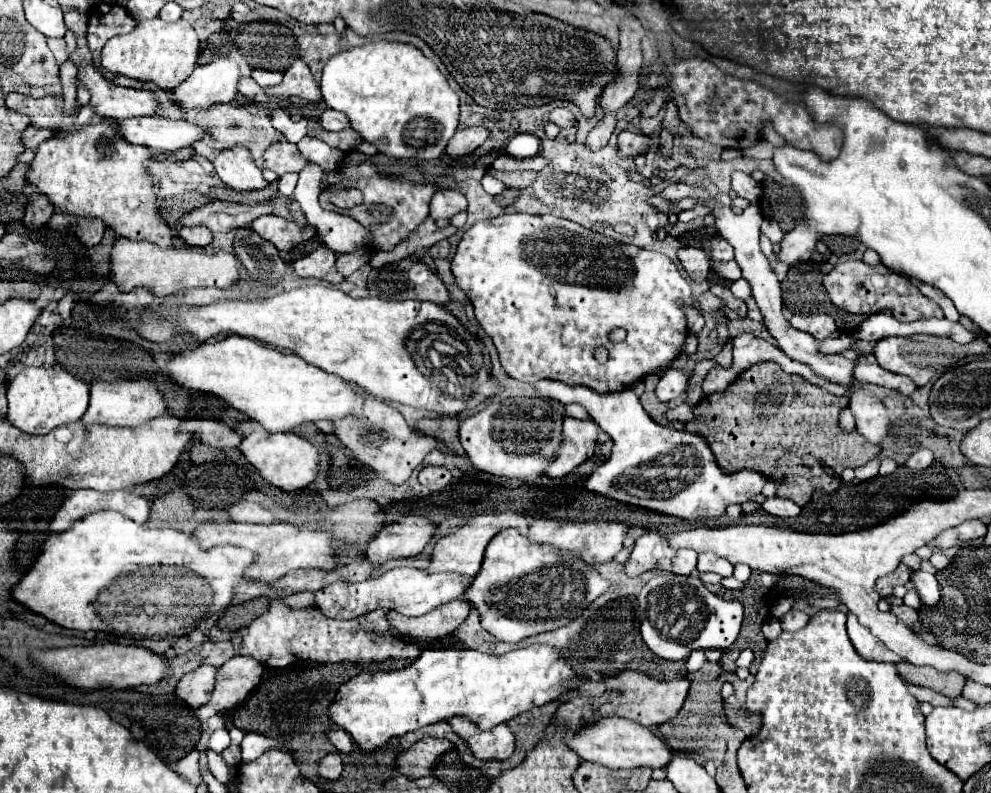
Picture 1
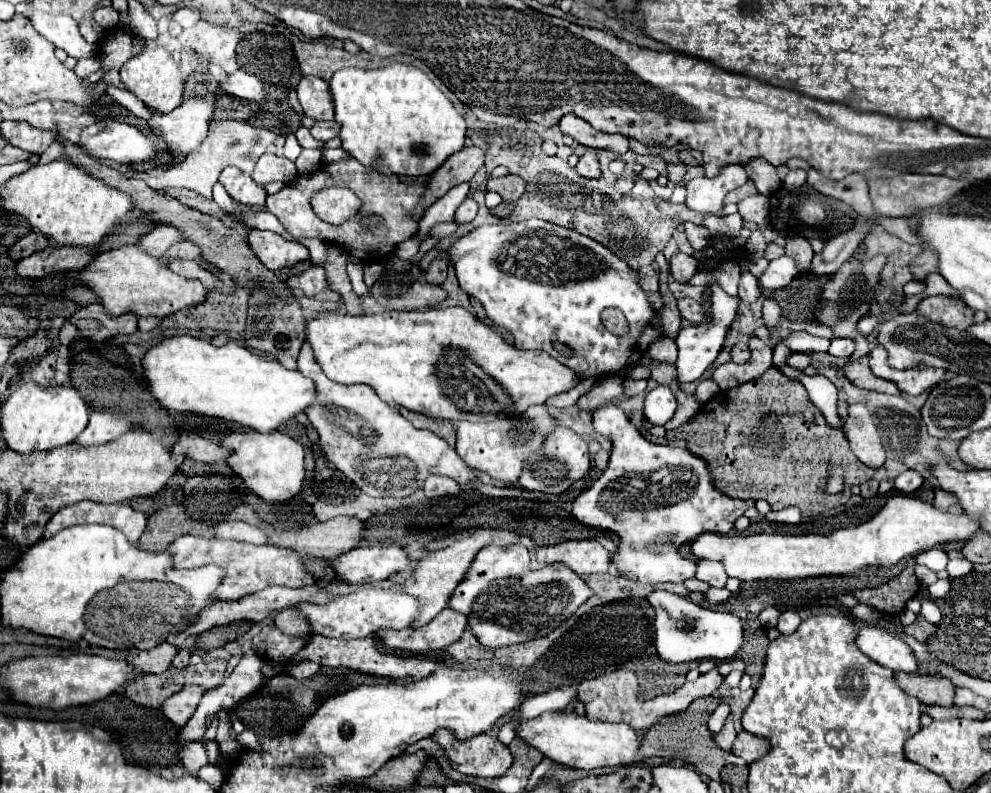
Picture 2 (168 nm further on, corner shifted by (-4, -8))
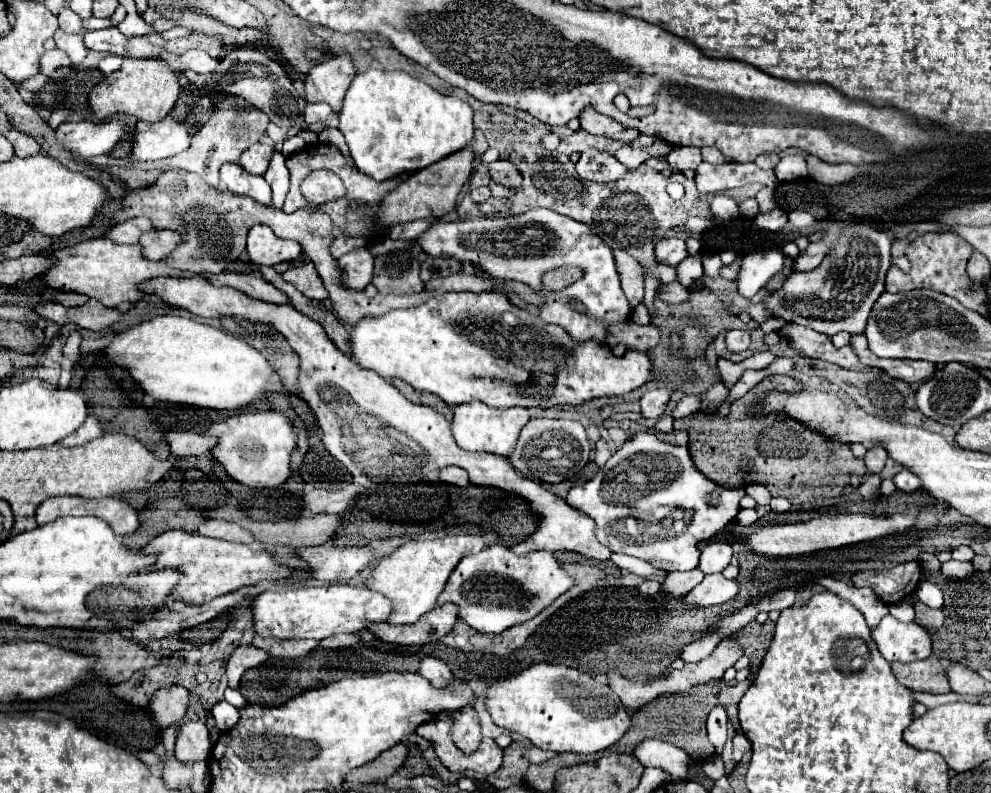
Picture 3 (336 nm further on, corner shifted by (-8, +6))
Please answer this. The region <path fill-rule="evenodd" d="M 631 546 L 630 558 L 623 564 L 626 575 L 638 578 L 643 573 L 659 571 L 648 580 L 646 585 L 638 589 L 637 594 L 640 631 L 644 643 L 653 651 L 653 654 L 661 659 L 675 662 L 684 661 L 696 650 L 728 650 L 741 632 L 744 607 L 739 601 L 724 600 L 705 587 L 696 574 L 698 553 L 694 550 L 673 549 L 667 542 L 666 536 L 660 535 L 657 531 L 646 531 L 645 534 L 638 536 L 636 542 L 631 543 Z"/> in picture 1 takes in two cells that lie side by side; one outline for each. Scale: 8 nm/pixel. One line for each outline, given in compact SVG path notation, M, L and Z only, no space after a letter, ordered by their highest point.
M646 531L631 543L630 558L623 564L626 575L638 578L646 572L669 572L676 575L697 573L698 553L670 547L666 536L657 531Z
M659 572L638 589L637 616L644 643L655 656L667 661L684 661L696 650L728 650L743 625L744 607L739 601L724 600L710 592L697 574Z

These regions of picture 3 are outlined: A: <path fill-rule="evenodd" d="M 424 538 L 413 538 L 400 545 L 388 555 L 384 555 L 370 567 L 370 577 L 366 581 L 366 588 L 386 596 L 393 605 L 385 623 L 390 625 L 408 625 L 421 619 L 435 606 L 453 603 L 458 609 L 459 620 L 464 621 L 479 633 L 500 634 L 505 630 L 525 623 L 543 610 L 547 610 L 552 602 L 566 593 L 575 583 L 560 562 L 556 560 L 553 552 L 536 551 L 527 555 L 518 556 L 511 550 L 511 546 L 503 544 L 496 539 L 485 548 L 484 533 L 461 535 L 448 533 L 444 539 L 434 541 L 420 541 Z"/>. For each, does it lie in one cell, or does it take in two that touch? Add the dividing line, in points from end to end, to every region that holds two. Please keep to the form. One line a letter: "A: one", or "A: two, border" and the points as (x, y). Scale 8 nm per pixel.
A: two, border (484, 548), (476, 553), (465, 556), (453, 568), (436, 599), (437, 605)

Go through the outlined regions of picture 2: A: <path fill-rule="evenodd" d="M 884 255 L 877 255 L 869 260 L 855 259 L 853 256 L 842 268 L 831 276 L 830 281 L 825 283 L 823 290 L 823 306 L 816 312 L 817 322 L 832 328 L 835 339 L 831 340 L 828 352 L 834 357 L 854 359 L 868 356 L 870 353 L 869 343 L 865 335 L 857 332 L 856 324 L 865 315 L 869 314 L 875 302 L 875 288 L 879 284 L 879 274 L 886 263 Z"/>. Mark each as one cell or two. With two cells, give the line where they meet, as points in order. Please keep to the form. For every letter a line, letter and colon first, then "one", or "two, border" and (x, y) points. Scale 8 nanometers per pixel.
A: two, border (835, 338), (849, 337), (854, 342), (854, 352)

